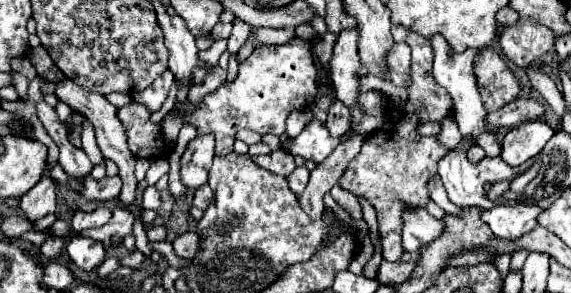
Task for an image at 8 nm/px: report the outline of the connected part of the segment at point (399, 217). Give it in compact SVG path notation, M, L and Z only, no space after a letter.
M391 28L393 36L407 36L411 46L411 84L407 86L407 102L401 110L389 108L387 120L381 128L375 128L373 134L365 136L361 152L349 162L343 172L339 186L347 192L365 198L377 212L379 236L383 246L383 260L397 262L403 256L401 230L403 230L403 212L409 208L425 208L431 200L427 182L437 176L437 162L447 154L447 148L433 136L423 136L417 132L417 126L423 122L441 122L451 112L449 92L441 88L431 70L433 70L433 48L431 42L407 28Z

